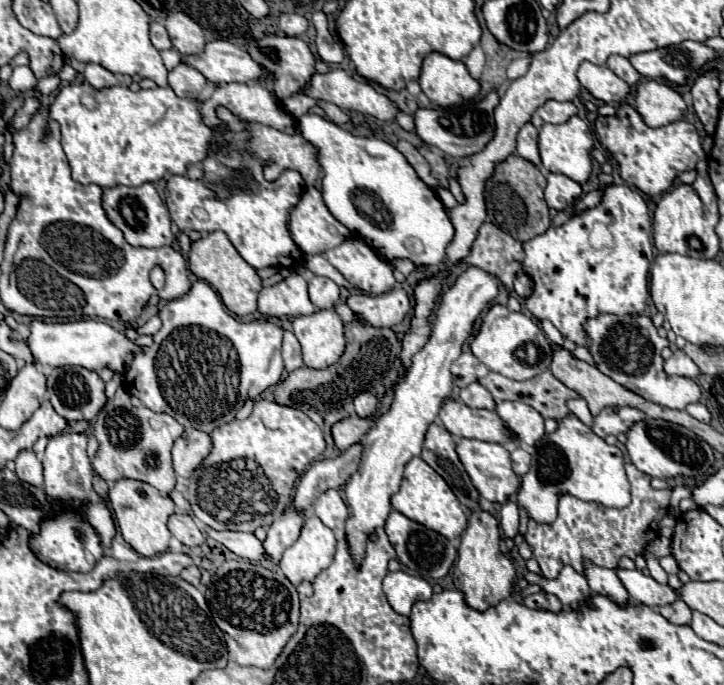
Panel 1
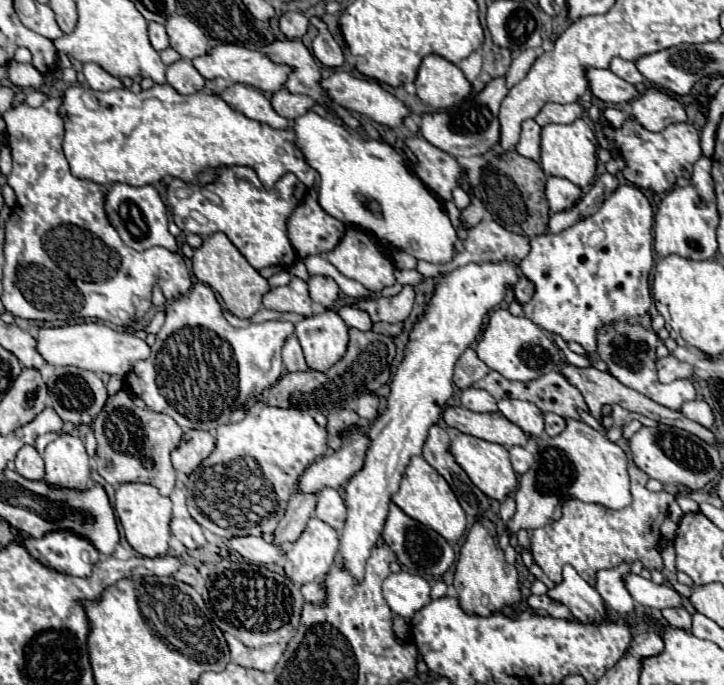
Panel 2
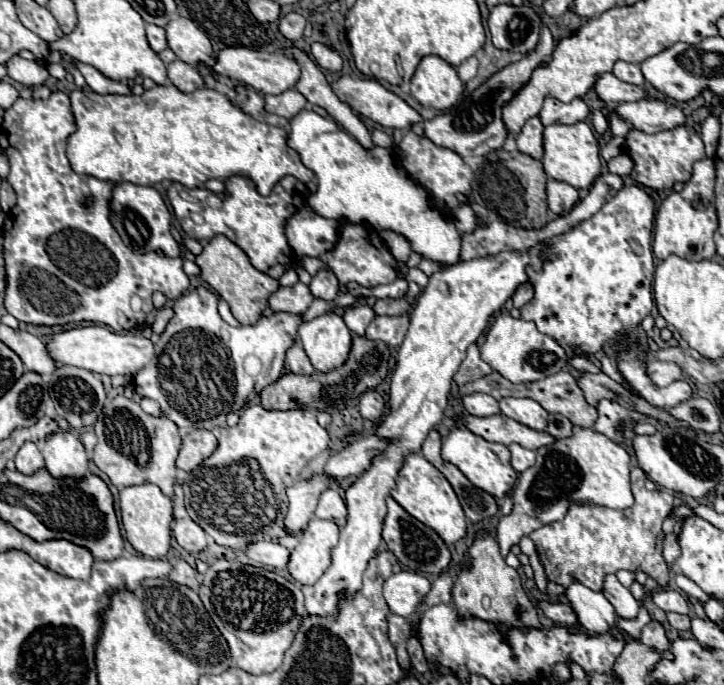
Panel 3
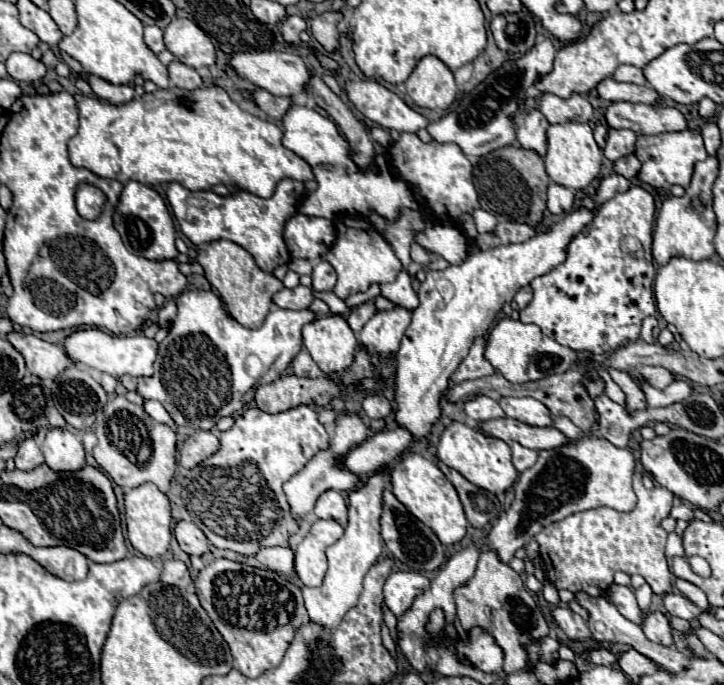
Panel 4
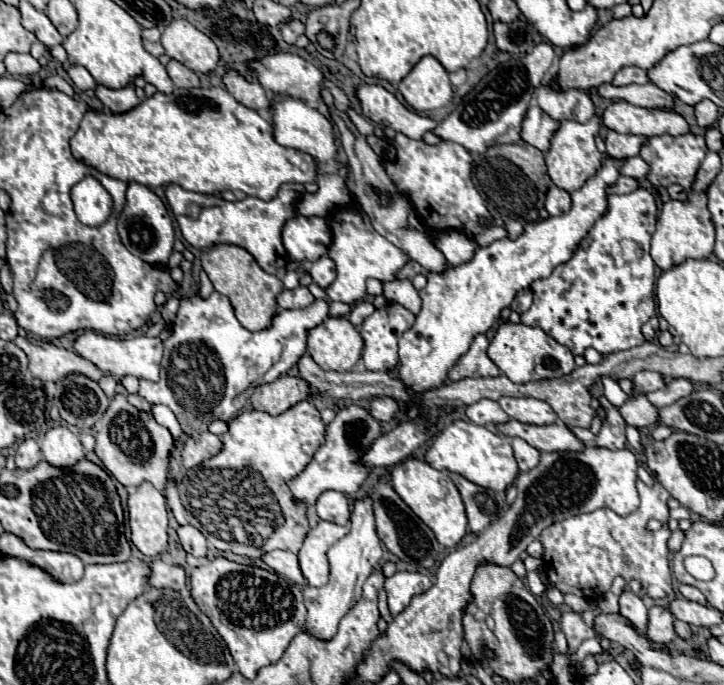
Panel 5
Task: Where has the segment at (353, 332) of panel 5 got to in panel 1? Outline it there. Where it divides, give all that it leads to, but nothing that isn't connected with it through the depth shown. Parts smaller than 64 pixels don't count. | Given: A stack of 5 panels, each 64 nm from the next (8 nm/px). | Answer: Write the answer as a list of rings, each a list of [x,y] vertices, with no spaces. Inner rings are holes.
[[[318,310],[310,316],[296,316],[292,330],[302,346],[308,368],[328,368],[344,352],[344,324],[334,310]]]

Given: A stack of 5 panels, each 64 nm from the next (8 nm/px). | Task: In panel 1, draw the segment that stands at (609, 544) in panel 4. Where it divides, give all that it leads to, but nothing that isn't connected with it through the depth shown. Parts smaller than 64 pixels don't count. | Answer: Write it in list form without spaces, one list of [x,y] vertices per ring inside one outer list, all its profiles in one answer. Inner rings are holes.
[[[626,464],[626,474],[632,484],[632,502],[626,508],[606,508],[594,502],[582,502],[576,496],[560,496],[558,518],[552,524],[538,524],[528,520],[526,542],[532,548],[534,558],[546,578],[558,576],[558,572],[570,564],[582,574],[582,558],[590,558],[596,566],[616,568],[622,556],[636,558],[642,554],[646,544],[658,536],[658,522],[666,516],[670,504],[670,488],[656,490],[650,486],[652,478],[634,464]]]

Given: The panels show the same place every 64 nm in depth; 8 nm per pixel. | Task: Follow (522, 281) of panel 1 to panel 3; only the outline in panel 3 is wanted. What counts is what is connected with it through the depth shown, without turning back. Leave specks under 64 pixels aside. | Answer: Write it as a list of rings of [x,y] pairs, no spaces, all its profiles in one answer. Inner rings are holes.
[[[530,282],[518,286],[516,292],[514,292],[514,296],[512,296],[514,306],[516,306],[516,308],[522,308],[524,304],[528,304],[528,302],[532,300],[532,296],[534,296],[534,290],[532,290],[532,284],[530,284]]]

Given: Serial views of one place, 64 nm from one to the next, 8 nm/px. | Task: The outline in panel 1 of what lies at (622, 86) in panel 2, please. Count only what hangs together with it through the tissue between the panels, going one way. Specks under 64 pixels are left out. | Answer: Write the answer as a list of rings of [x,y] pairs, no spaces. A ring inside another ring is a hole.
[[[592,62],[580,64],[578,80],[594,98],[606,104],[618,104],[630,92],[630,86],[620,80],[608,66],[596,66]]]

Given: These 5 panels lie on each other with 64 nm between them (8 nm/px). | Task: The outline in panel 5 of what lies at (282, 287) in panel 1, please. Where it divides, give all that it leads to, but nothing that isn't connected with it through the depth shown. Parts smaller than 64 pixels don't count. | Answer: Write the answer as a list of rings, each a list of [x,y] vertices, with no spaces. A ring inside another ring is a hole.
[[[298,286],[294,290],[282,290],[278,294],[278,306],[280,308],[306,308],[314,302],[314,296],[310,294],[310,290],[306,286]]]

